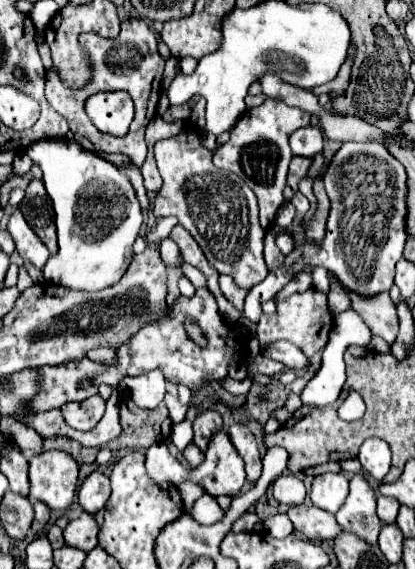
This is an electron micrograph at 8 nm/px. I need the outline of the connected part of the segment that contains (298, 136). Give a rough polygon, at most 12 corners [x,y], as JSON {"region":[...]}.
{"region":[[316,125],[290,135],[292,153],[316,157],[324,135]]}

